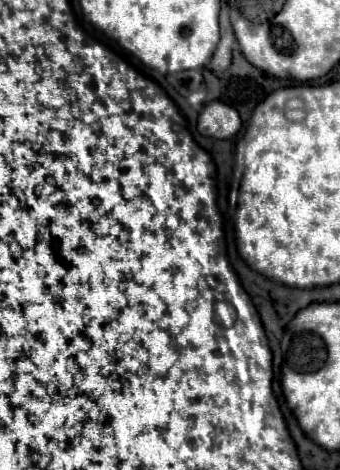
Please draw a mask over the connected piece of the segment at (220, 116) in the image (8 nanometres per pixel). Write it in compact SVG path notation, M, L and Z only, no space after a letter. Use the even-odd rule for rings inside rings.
M211 101L201 111L197 129L205 137L229 139L240 131L241 117L233 107L221 103L221 101Z

